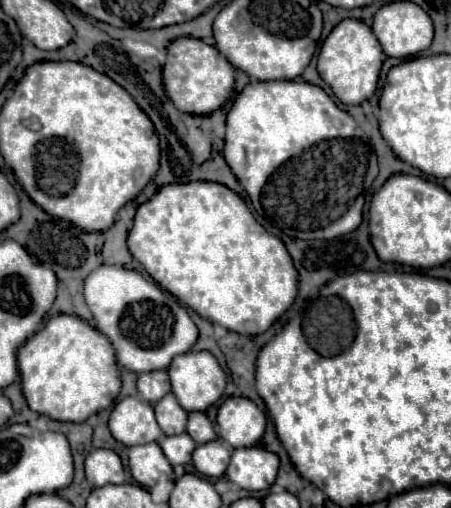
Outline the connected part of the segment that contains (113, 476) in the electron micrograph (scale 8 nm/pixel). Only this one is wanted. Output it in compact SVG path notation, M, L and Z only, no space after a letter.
M95 449L85 459L85 477L91 487L103 487L109 483L121 485L125 481L123 475L123 465L115 451Z

